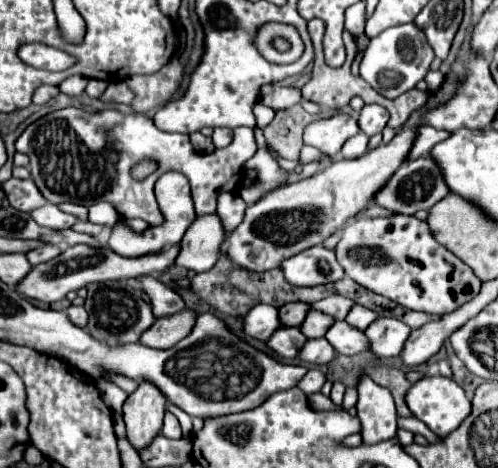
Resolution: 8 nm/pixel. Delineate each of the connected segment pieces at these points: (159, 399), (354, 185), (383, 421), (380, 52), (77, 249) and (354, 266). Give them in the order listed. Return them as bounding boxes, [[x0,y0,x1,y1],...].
[[123,382,165,450],[225,112,423,272],[357,374,397,444],[359,24,435,98],[17,244,181,304],[335,216,481,316]]

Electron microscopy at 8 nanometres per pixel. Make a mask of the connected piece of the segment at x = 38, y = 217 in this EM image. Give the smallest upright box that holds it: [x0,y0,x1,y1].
[31,204,79,230]

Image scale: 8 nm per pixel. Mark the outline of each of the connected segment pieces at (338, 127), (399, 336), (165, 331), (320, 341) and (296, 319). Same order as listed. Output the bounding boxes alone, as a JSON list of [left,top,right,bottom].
[[303,114,359,156],[363,316,411,358],[139,310,197,350],[297,338,335,366],[279,302,309,326]]

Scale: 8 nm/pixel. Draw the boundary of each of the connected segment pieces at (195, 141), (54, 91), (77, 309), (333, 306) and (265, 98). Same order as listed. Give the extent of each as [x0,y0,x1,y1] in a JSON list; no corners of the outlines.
[[191,132,215,152],[33,86,59,104],[65,306,89,328],[311,296,353,320],[259,84,301,110]]

